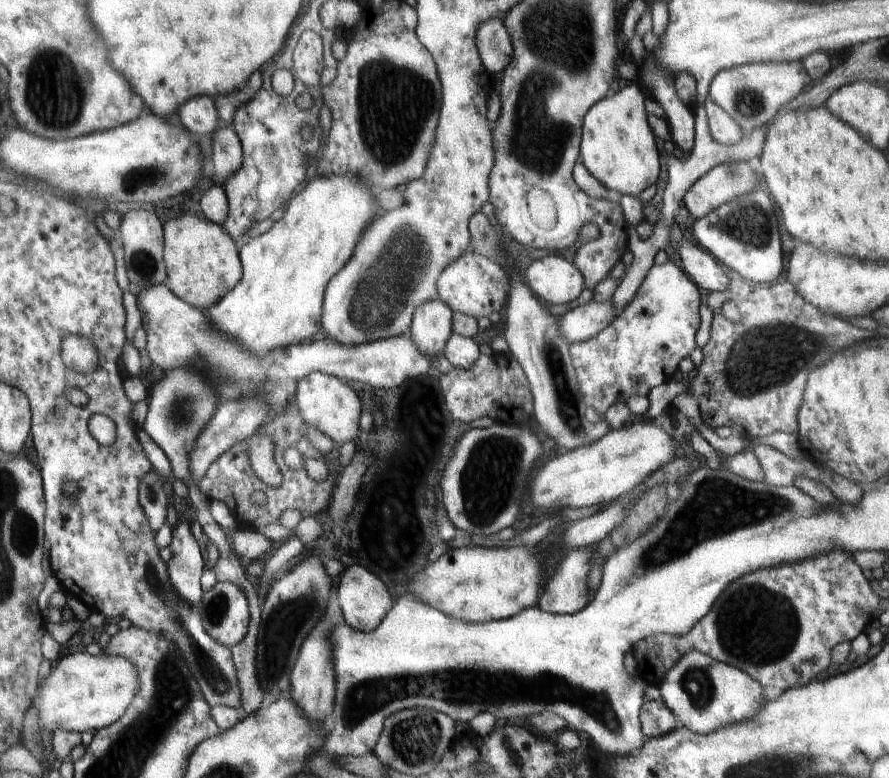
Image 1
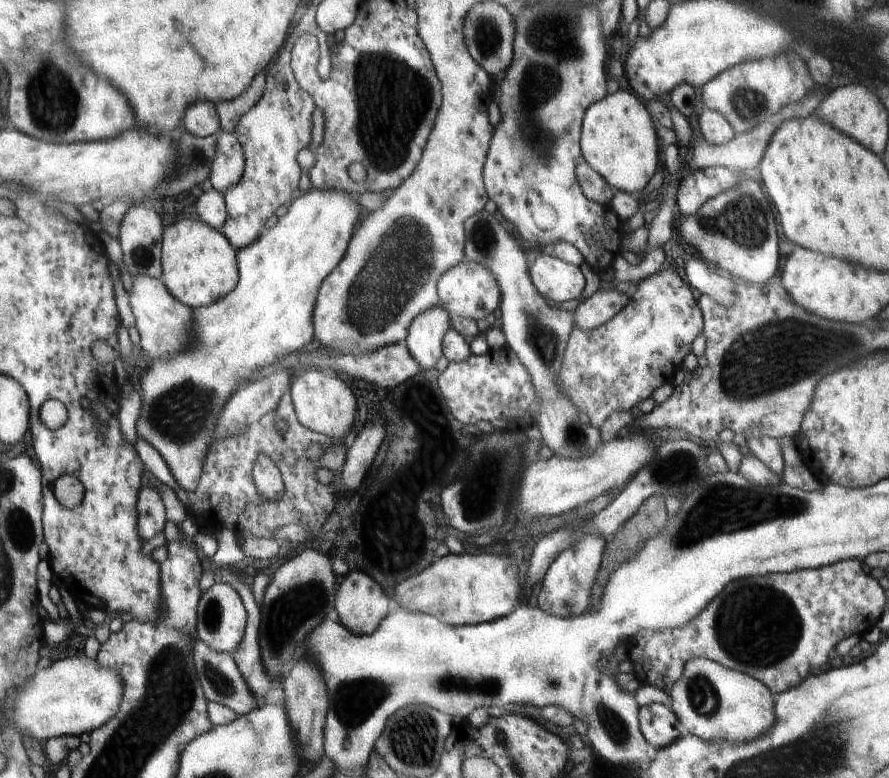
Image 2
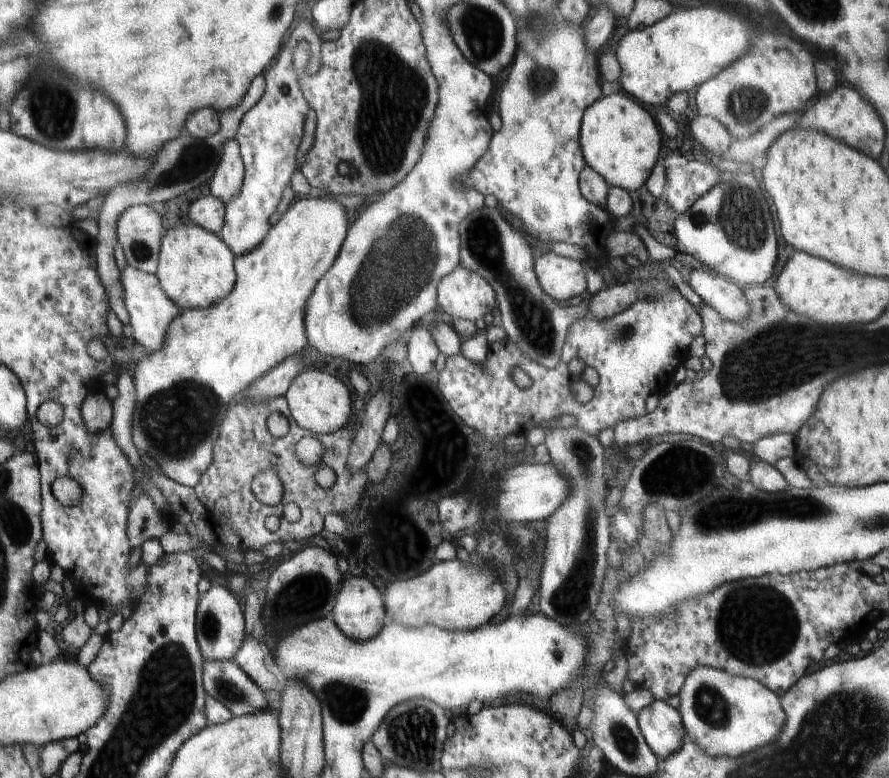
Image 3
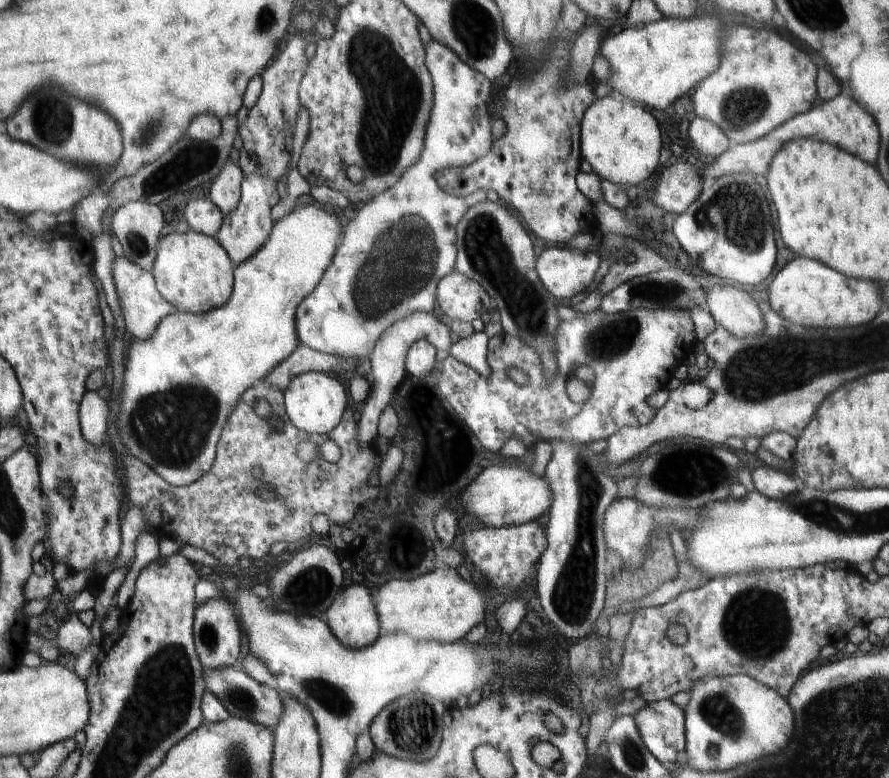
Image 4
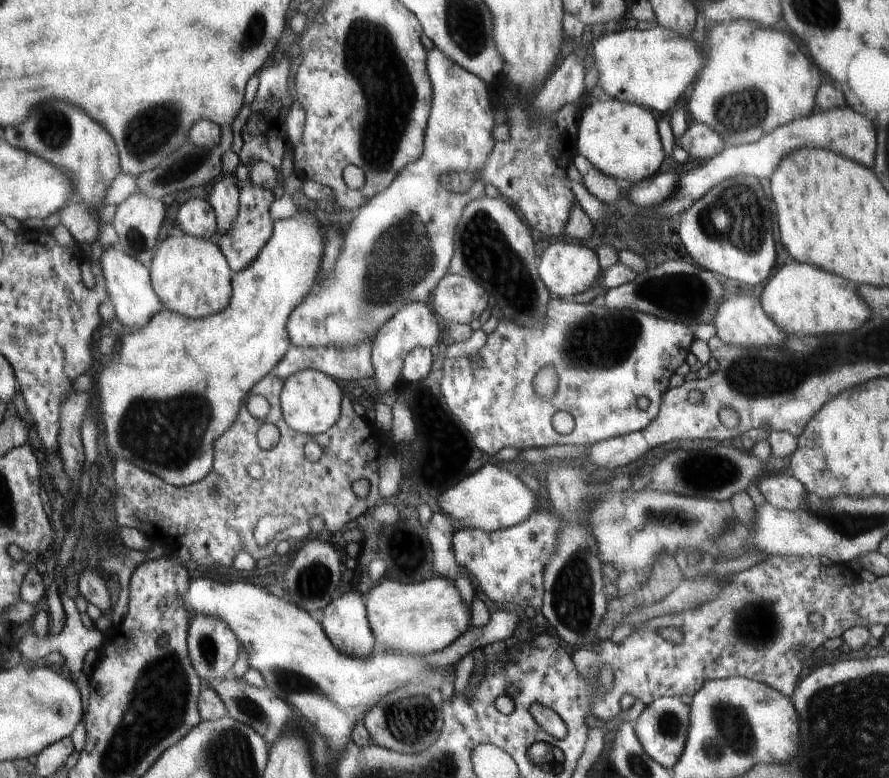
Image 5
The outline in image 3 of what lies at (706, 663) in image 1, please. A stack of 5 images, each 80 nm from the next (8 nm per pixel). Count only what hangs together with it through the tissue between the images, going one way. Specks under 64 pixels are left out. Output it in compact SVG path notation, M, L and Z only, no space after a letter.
M704 666L689 672L678 695L680 697L678 710L684 719L687 736L701 747L702 751L714 757L733 759L750 754L776 742L785 728L786 713L780 706L780 700L776 698L774 691L770 692L768 687L757 679L731 675L726 671Z

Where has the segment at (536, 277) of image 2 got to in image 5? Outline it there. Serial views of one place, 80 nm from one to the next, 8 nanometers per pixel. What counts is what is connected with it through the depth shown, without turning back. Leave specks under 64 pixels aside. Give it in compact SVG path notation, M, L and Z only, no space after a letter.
M554 242L544 250L538 270L550 292L561 299L584 292L600 280L596 252L586 248L586 244Z

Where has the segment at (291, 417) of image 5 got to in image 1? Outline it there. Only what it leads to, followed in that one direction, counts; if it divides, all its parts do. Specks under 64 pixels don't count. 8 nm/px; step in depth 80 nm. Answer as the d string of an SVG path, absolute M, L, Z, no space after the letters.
M317 371L298 384L295 405L301 411L302 419L316 430L324 432L325 436L330 436L337 446L354 442L356 440L354 436L358 434L362 406L356 392L346 384L346 381Z

